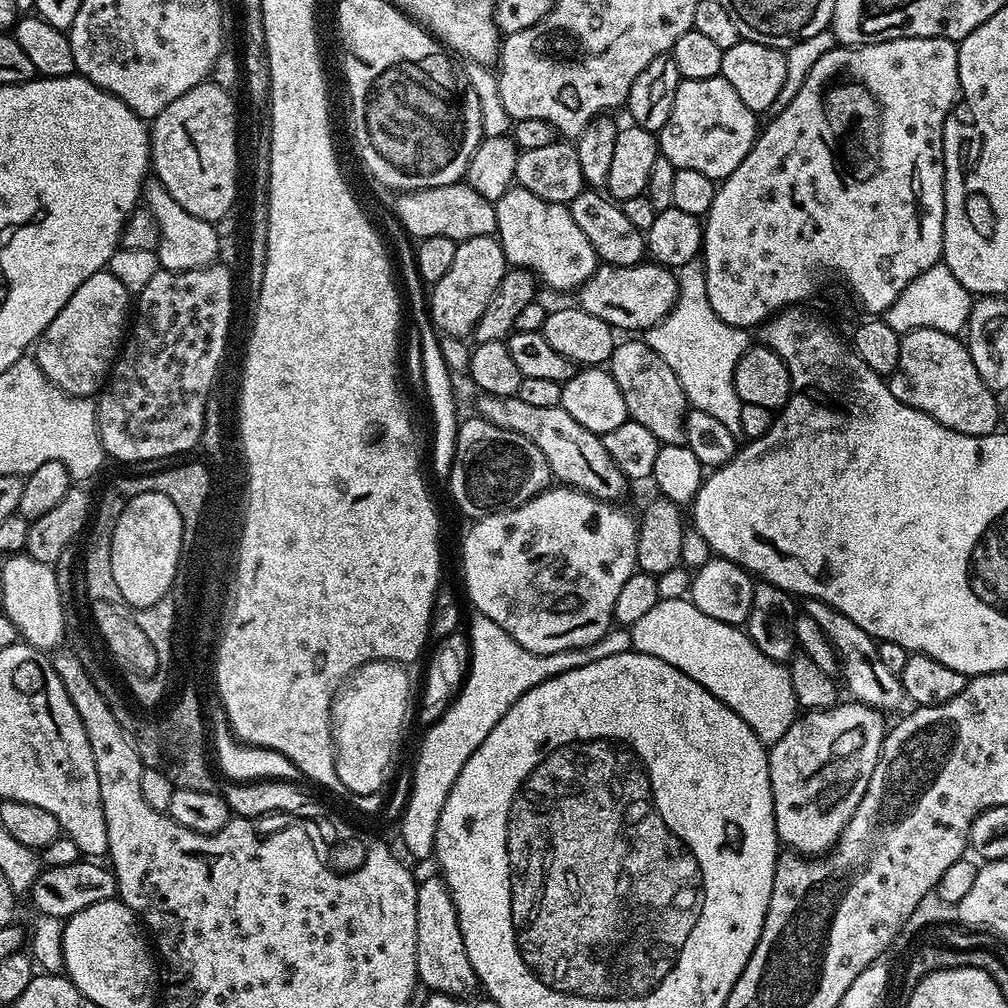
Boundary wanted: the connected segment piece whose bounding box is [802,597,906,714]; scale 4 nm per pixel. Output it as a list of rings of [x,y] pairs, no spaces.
[[[805,597],[802,602],[802,612],[803,615],[814,618],[814,622],[818,623],[824,636],[831,642],[837,655],[840,674],[843,674],[844,680],[853,695],[851,697],[855,701],[876,708],[885,714],[896,711],[896,713],[899,713],[901,711],[899,708],[906,704],[904,688],[900,684],[899,675],[886,670],[886,665],[878,658],[877,641],[866,634],[856,622],[851,622],[846,614],[842,614],[836,607],[822,602],[820,599]]]

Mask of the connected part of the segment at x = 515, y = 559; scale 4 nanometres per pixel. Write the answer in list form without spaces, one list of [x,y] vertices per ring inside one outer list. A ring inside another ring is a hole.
[[[552,486],[543,492],[539,492],[532,497],[530,502],[526,502],[517,508],[511,508],[508,512],[492,512],[488,516],[481,516],[475,521],[476,524],[464,536],[464,588],[468,591],[468,596],[472,599],[475,611],[479,615],[490,618],[490,622],[498,622],[518,646],[530,650],[534,654],[558,654],[558,650],[574,650],[575,648],[585,648],[594,642],[598,642],[613,627],[614,621],[612,611],[614,602],[618,598],[618,590],[626,586],[626,578],[630,578],[632,573],[637,571],[636,567],[636,533],[638,531],[637,521],[632,520],[632,516],[622,509],[616,508],[615,503],[607,500],[596,500],[593,496],[588,496],[580,492],[577,488],[567,486]]]

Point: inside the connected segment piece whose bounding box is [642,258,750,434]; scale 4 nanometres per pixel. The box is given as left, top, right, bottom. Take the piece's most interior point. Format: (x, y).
(703, 351)

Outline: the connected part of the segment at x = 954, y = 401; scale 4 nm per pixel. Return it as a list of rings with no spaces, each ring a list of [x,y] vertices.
[[[914,330],[903,333],[900,337],[901,354],[896,369],[888,380],[888,389],[906,406],[914,410],[922,410],[934,418],[934,422],[942,422],[950,430],[958,430],[971,436],[989,436],[997,431],[996,423],[1000,420],[1000,408],[996,405],[997,393],[991,392],[978,378],[978,366],[974,366],[974,358],[970,358],[968,345],[959,335],[951,336],[942,330]]]

